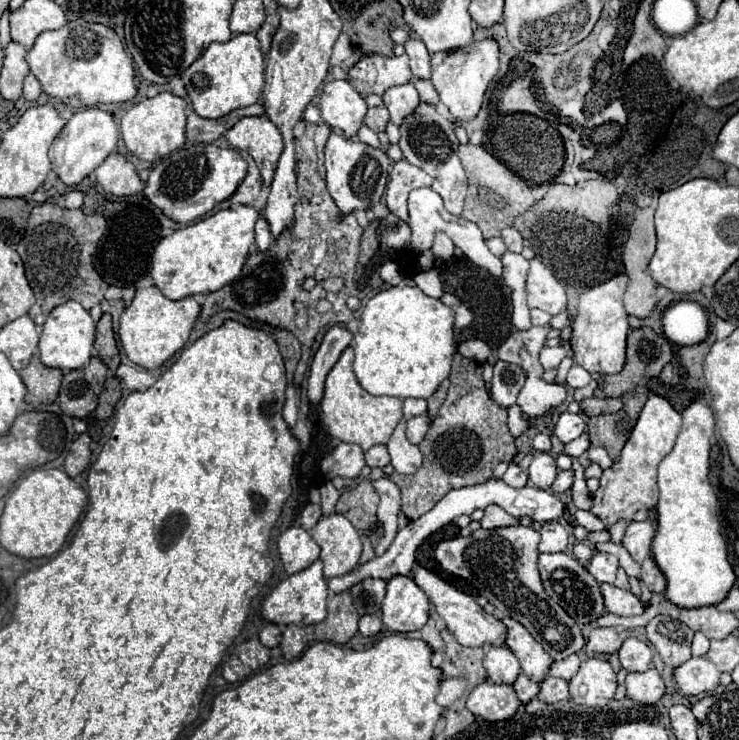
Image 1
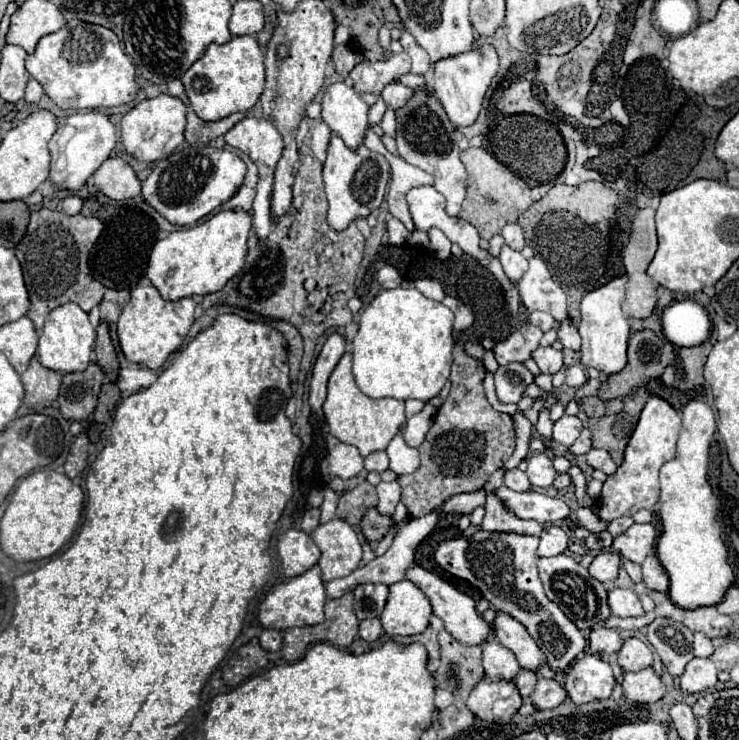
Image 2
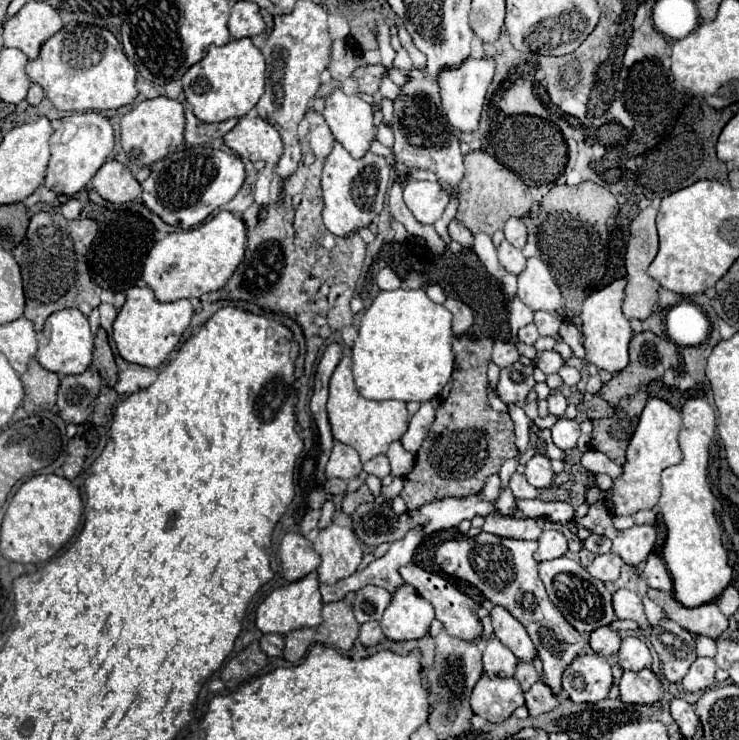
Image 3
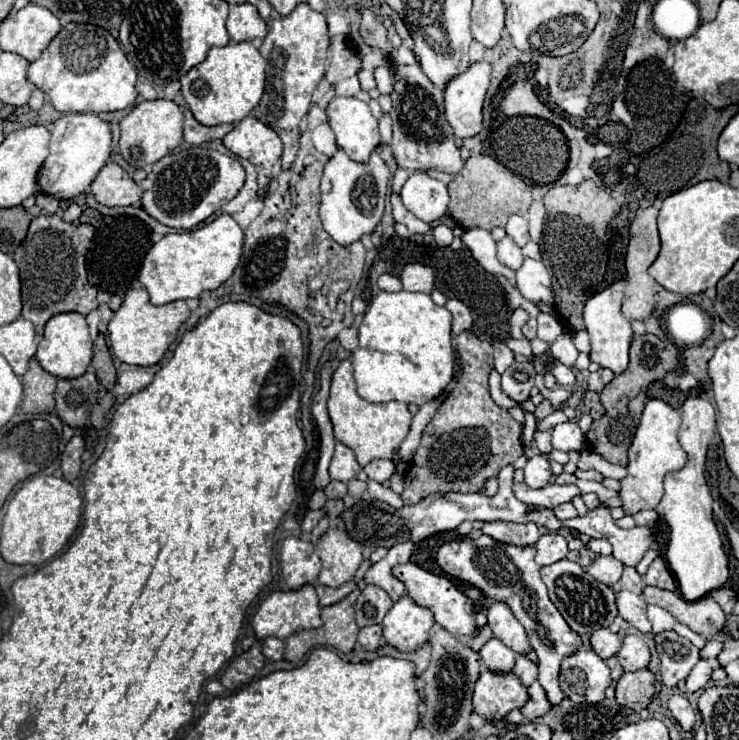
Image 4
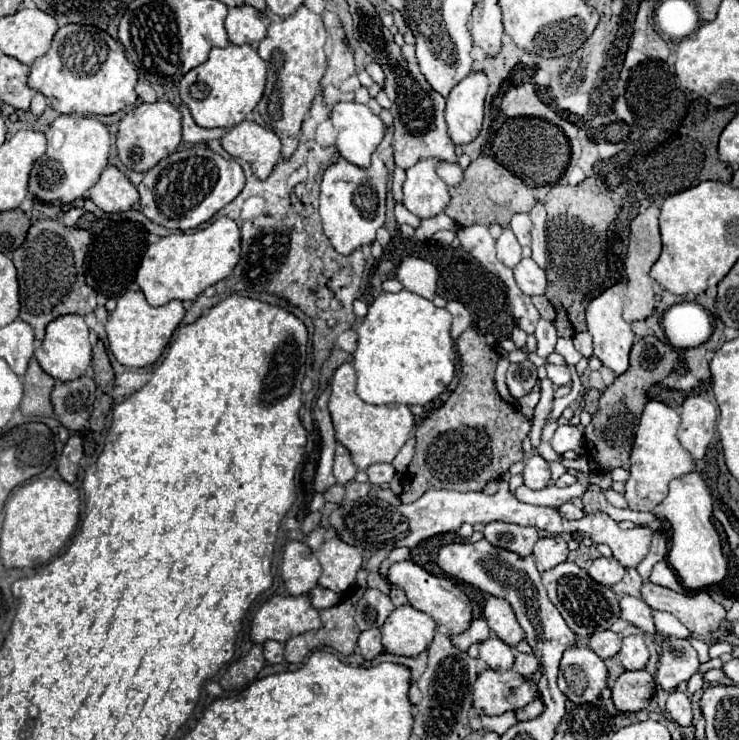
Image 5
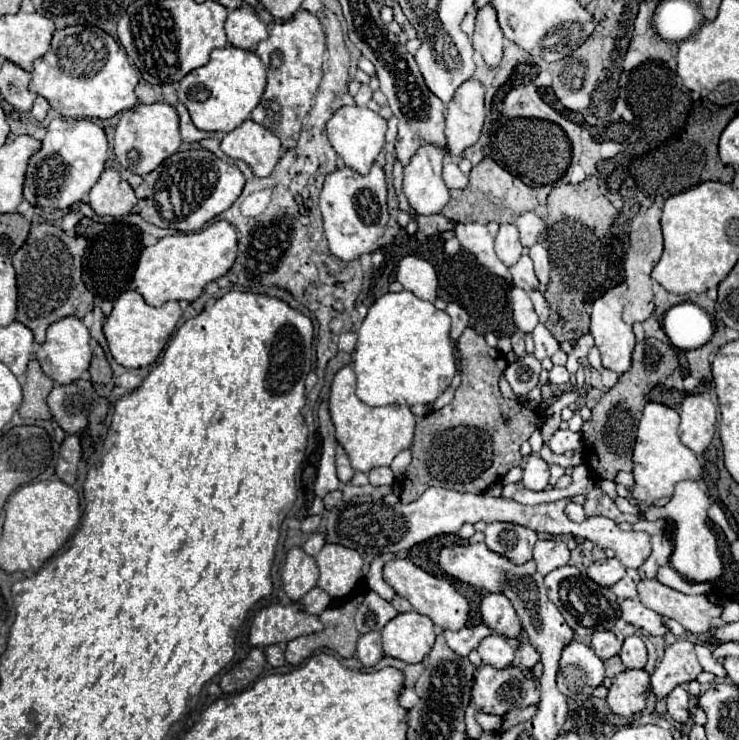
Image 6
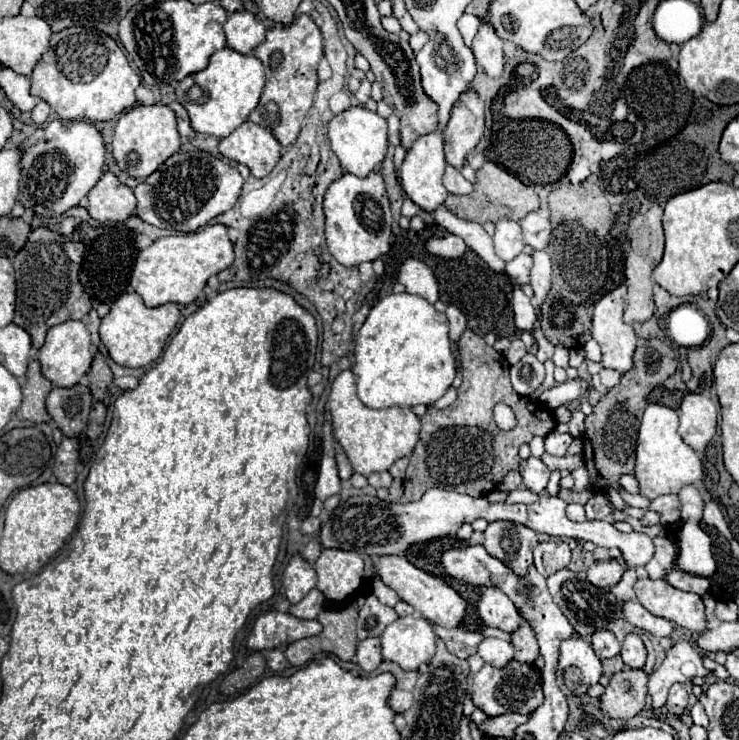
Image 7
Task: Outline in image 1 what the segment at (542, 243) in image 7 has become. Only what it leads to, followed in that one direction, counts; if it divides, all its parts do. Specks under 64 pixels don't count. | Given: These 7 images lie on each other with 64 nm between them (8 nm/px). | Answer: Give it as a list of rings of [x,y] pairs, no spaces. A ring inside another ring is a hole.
[[[506,228],[506,230],[502,230],[502,240],[506,242],[506,248],[510,250],[510,252],[516,252],[516,254],[520,254],[522,252],[522,236],[520,236],[520,232],[516,230],[516,228]]]

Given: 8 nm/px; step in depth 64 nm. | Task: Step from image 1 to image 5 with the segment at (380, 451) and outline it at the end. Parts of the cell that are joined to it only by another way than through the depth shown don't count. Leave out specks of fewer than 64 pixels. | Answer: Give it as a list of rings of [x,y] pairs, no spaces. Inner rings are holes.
[[[382,462],[372,464],[372,466],[366,468],[366,474],[368,474],[368,478],[370,478],[370,484],[376,484],[376,486],[388,484],[388,482],[392,480],[394,472],[396,472],[396,470],[394,470],[392,464],[382,464]]]

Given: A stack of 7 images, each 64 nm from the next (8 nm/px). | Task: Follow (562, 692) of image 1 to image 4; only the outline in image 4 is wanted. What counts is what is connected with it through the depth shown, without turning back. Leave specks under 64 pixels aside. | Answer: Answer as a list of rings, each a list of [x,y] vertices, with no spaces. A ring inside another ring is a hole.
[[[534,682],[534,684],[528,688],[528,696],[530,696],[530,698],[528,698],[528,702],[524,704],[524,708],[522,708],[522,714],[526,716],[526,720],[536,720],[538,716],[550,712],[552,704],[548,702],[546,692],[544,692],[544,688],[542,688],[538,682]]]

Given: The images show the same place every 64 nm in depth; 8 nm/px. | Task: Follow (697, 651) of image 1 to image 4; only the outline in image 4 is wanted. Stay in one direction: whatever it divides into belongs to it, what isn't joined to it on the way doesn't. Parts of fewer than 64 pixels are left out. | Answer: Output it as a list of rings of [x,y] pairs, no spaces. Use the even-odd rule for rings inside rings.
[[[708,640],[706,646],[700,650],[700,656],[702,658],[716,658],[722,650],[722,642],[720,640]]]

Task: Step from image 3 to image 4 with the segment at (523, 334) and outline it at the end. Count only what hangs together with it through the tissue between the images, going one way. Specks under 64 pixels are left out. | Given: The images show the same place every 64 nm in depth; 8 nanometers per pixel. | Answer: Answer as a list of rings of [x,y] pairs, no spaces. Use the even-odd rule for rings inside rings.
[[[474,228],[474,230],[466,230],[462,236],[462,242],[470,248],[472,256],[480,262],[480,266],[490,272],[502,286],[504,286],[506,302],[511,309],[523,308],[530,314],[528,324],[522,326],[522,334],[526,340],[536,338],[536,318],[540,313],[538,307],[532,302],[520,296],[518,288],[516,288],[516,278],[514,272],[506,266],[502,266],[496,258],[496,242],[492,238],[492,234],[488,230],[482,228]]]

